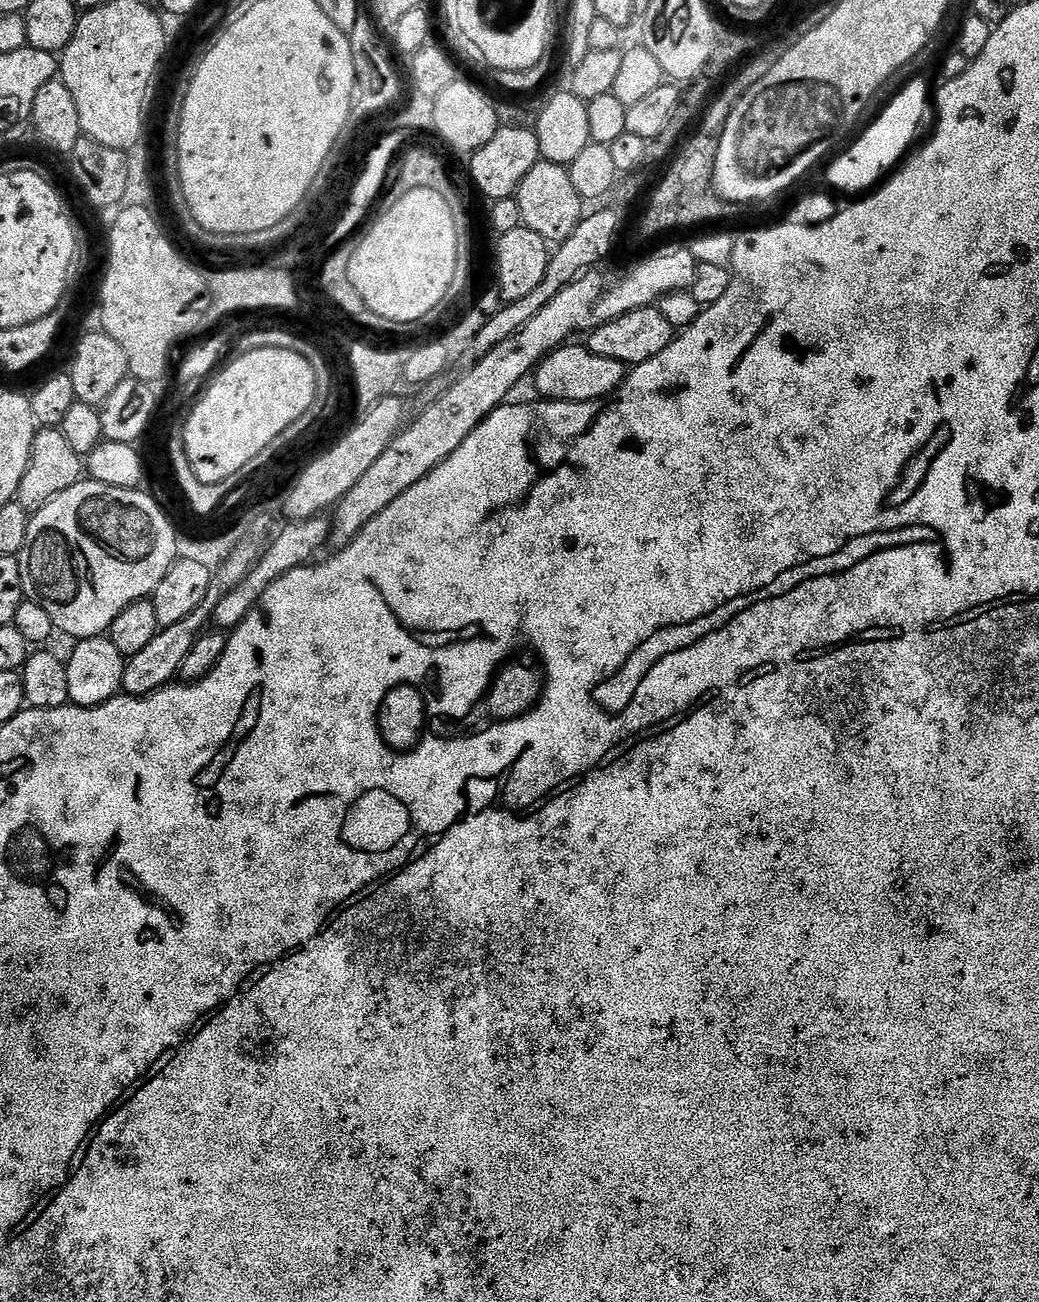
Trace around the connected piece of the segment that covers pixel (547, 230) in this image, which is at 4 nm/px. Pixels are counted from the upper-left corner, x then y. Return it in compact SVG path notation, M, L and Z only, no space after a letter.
M536 164L534 170L522 178L514 199L520 207L523 227L534 230L534 234L542 234L542 238L549 242L563 242L570 238L586 215L586 202L578 190L574 190L574 182L570 182L570 174L563 164Z

